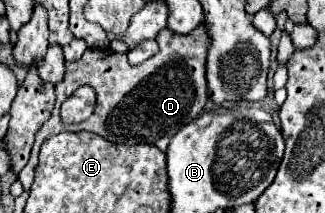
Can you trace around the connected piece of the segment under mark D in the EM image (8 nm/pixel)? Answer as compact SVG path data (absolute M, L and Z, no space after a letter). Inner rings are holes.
M199 24L191 34L179 36L169 28L157 34L159 52L145 60L139 66L131 66L126 54L113 54L109 50L85 50L81 60L65 64L65 78L55 86L57 102L51 118L41 126L35 136L31 158L25 168L19 172L19 180L25 190L31 188L39 148L45 138L51 138L61 132L95 132L115 144L155 144L159 138L171 138L181 126L191 122L203 112L203 106L209 100L207 78L205 78L205 58L209 50L207 26ZM89 84L97 94L97 106L89 120L81 124L63 124L59 108L67 96L71 96L79 86Z

